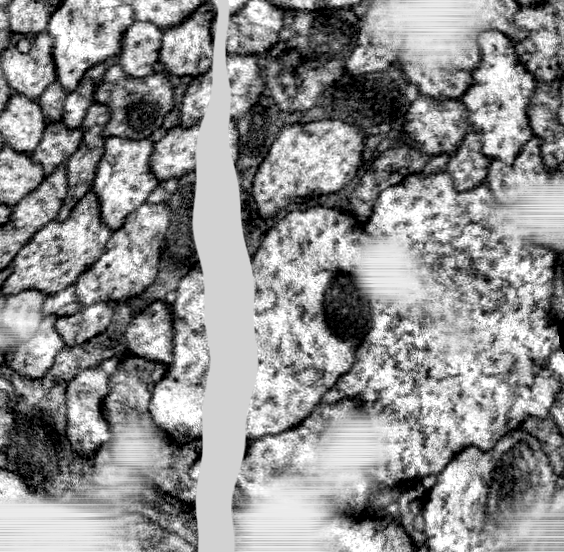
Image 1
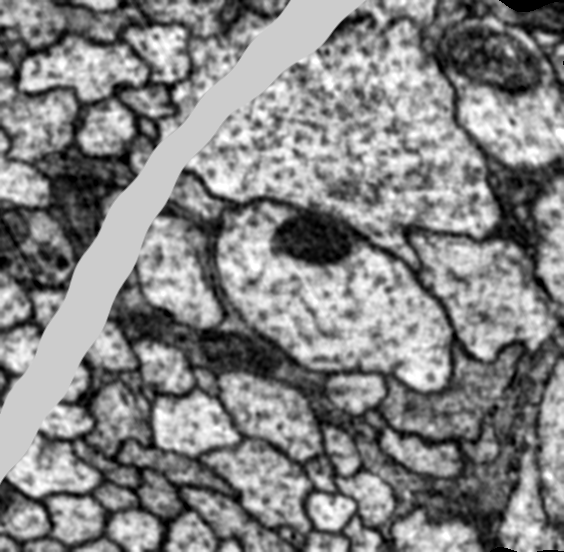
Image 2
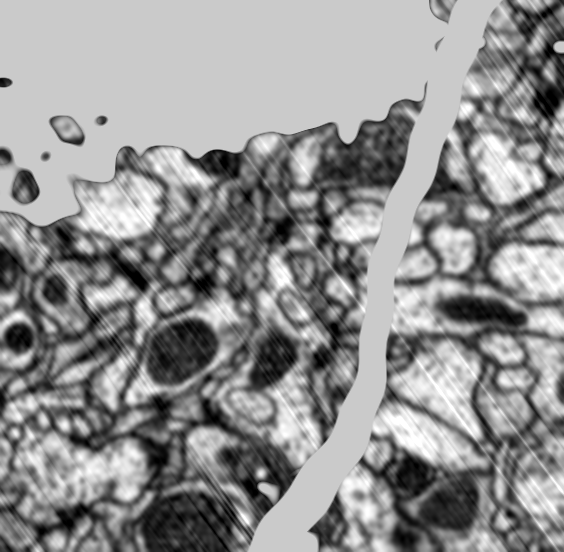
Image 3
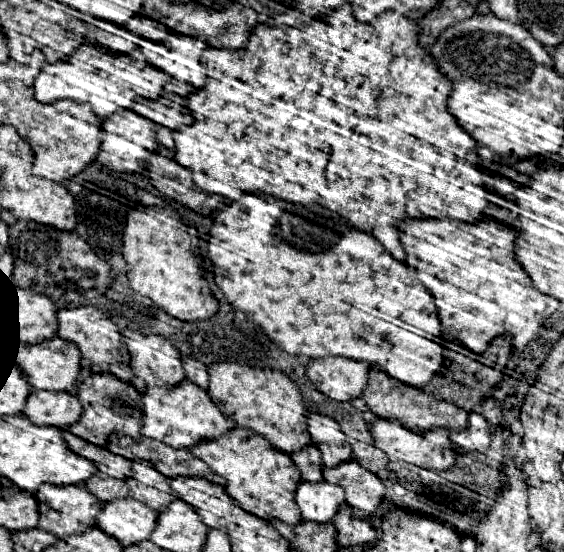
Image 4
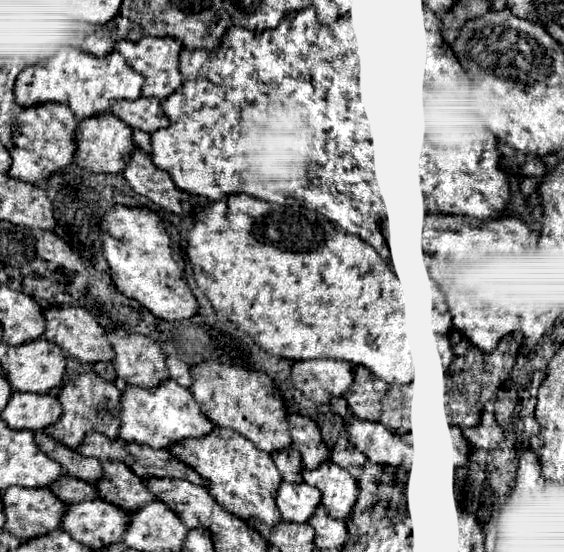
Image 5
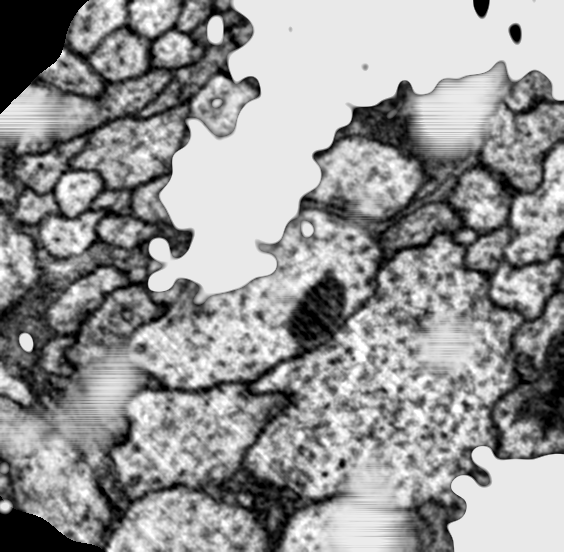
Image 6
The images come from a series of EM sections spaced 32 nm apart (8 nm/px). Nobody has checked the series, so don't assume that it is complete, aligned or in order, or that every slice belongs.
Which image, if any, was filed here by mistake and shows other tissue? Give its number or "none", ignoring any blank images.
3

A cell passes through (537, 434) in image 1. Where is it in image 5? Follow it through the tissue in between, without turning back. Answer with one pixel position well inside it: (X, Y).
(470, 5)

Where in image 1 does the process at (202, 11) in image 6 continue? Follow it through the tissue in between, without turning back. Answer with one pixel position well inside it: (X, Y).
(51, 103)

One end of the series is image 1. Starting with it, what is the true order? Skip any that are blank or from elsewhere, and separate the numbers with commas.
1, 4, 5, 2, 6

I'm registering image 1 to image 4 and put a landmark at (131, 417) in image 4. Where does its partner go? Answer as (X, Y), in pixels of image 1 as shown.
(127, 124)

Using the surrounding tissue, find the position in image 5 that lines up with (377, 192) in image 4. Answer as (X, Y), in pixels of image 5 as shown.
(362, 194)

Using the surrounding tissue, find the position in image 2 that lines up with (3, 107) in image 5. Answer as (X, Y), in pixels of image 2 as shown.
(8, 94)

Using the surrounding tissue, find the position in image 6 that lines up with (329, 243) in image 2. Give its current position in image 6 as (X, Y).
(305, 326)

